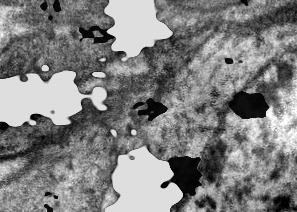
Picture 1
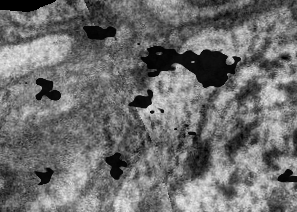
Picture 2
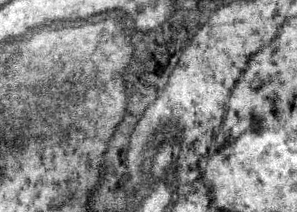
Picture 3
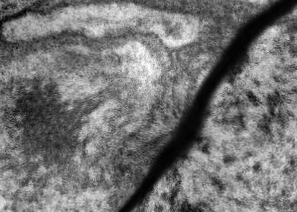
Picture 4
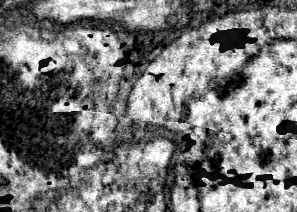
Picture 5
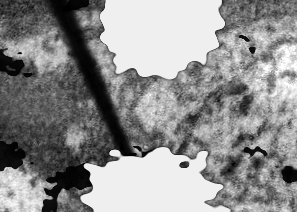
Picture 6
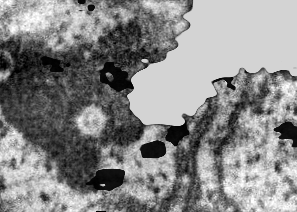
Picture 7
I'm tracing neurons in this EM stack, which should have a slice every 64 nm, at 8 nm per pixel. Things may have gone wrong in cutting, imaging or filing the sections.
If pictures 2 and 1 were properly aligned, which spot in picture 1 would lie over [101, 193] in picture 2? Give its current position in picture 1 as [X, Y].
[105, 150]

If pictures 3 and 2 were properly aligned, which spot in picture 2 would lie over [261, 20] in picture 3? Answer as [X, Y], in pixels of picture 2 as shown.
[243, 39]

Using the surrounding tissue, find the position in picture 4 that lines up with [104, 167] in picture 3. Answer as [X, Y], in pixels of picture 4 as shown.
[100, 186]

